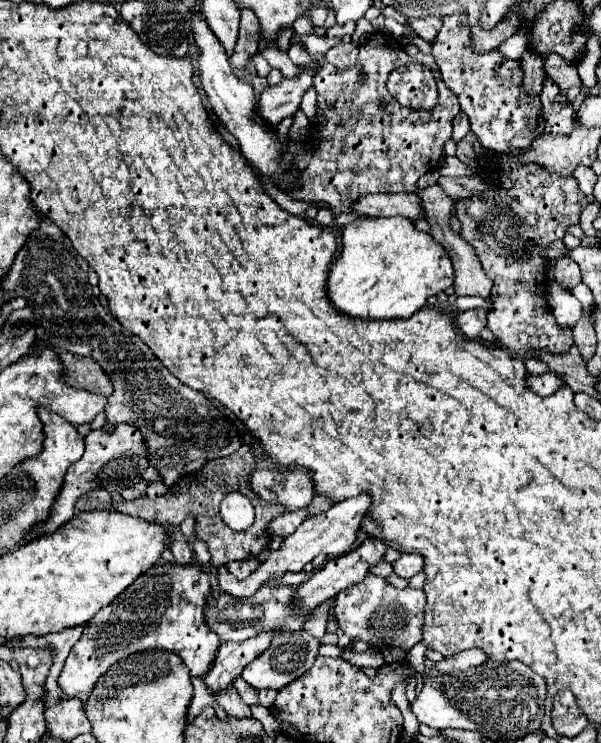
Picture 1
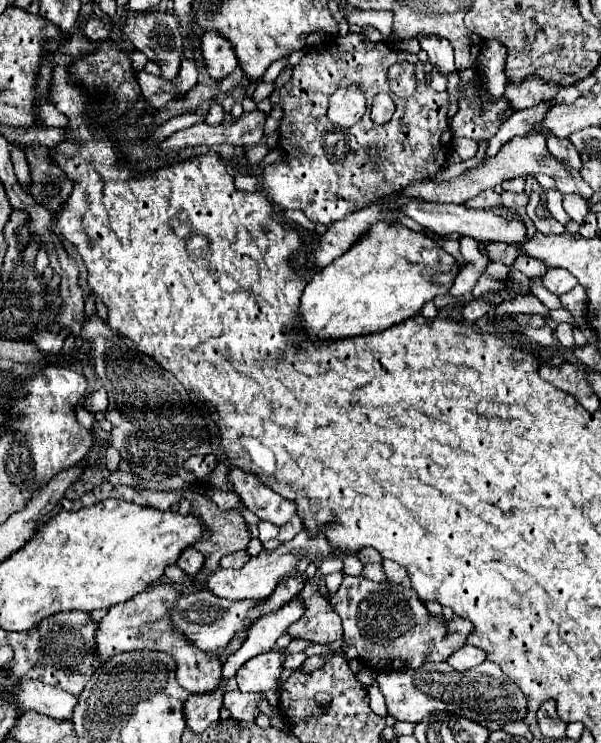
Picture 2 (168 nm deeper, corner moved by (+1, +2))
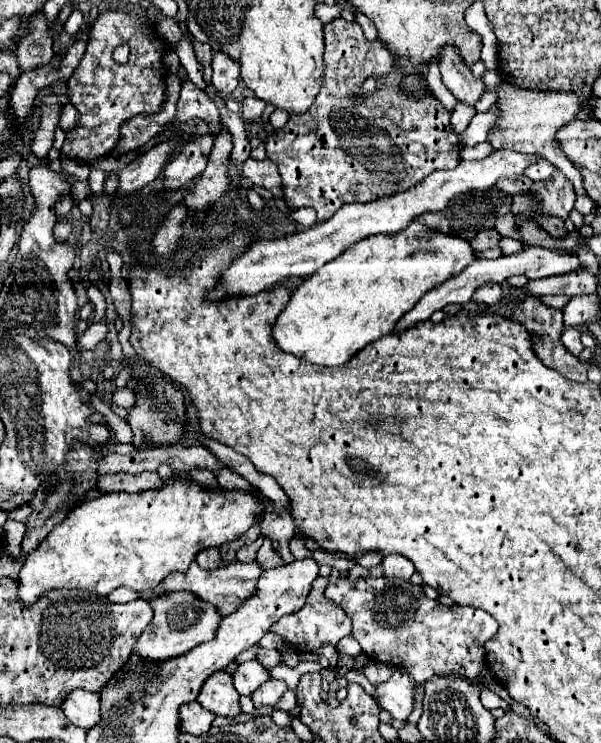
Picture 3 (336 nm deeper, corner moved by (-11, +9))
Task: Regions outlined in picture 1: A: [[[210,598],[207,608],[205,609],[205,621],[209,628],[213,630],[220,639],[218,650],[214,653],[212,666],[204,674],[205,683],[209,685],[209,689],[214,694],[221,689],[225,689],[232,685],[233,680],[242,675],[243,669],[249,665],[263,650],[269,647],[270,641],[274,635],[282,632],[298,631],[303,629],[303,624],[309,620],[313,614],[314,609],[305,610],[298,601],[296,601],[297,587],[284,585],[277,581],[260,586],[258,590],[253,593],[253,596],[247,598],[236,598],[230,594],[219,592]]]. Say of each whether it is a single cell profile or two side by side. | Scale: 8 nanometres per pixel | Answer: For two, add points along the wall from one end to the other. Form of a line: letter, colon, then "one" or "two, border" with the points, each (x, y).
A: two, border (273, 635), (260, 634), (242, 641), (220, 641)

